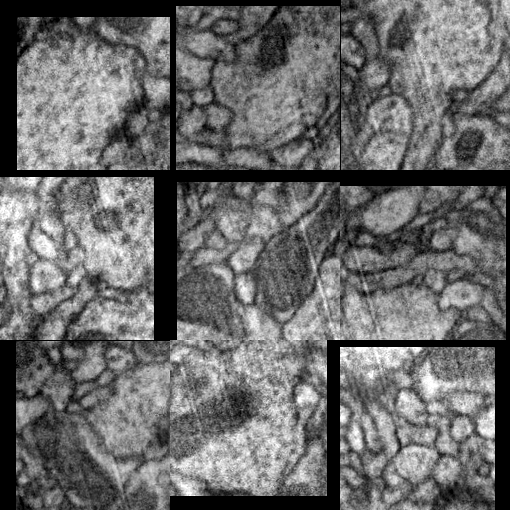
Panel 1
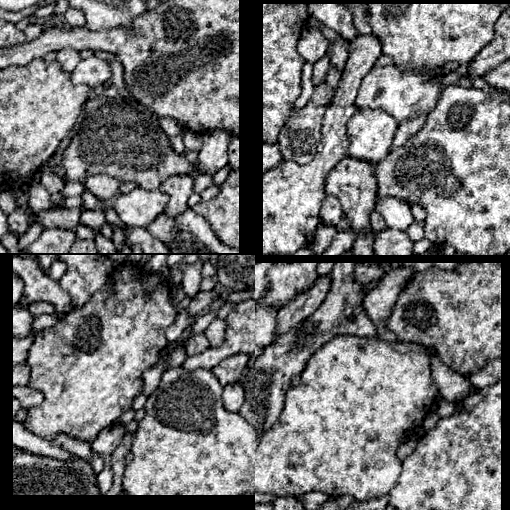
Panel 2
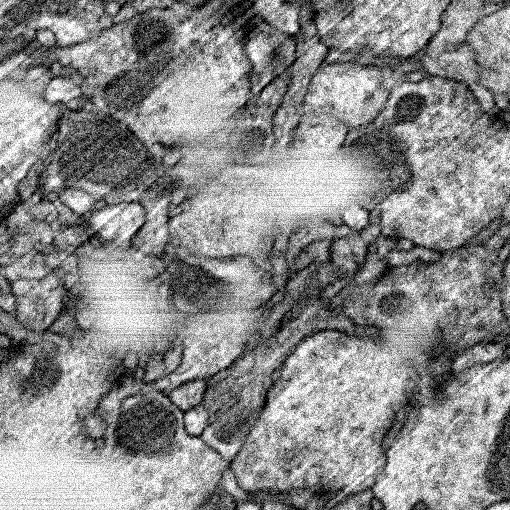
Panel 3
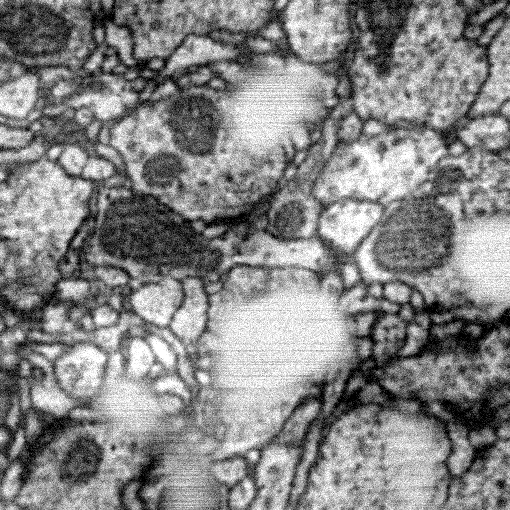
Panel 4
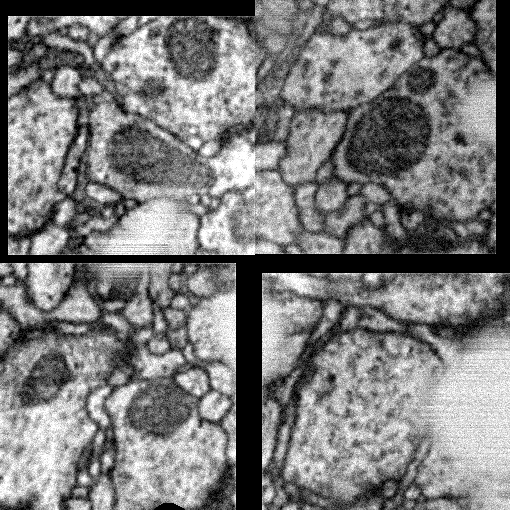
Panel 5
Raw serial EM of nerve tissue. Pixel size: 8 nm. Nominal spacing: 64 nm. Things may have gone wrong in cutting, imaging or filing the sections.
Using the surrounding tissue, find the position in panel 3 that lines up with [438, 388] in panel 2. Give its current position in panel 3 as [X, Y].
[419, 378]

